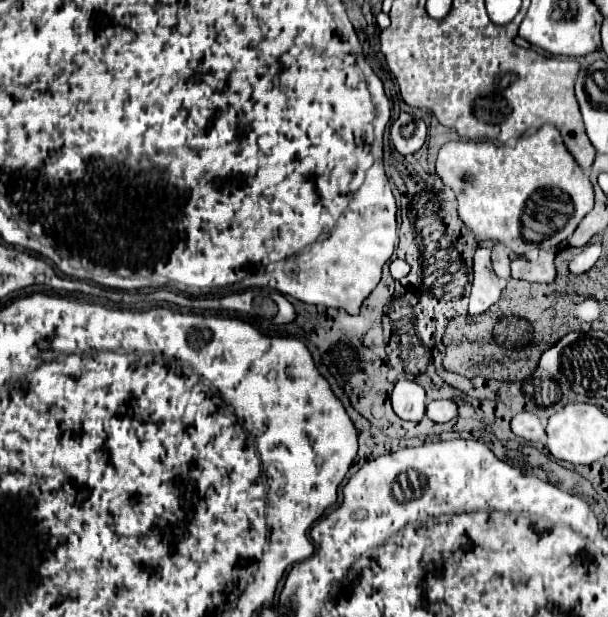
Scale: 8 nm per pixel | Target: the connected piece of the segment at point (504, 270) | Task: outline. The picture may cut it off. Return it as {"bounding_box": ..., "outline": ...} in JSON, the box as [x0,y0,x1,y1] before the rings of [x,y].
{"bounding_box":[491,245,509,277],"outline":[[[495,245],[493,247],[493,255],[491,255],[491,261],[493,261],[493,269],[499,277],[509,277],[509,251],[505,249],[505,245]]]}

